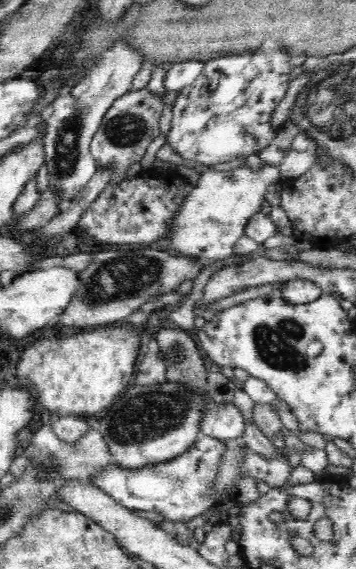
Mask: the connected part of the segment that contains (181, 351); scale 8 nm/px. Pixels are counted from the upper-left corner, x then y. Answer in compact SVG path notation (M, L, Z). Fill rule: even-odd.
M163 326L157 331L154 339L161 352L167 354L169 367L166 380L200 387L200 391L208 395L211 375L192 336L181 328Z

